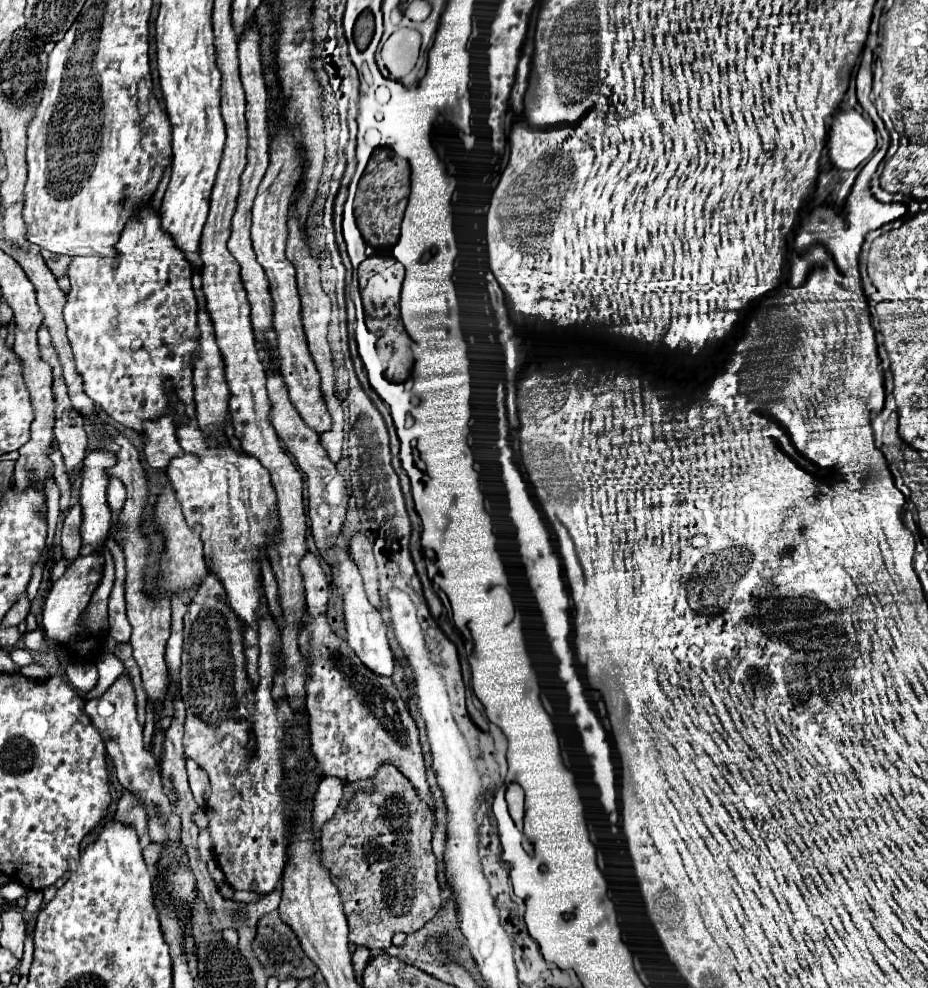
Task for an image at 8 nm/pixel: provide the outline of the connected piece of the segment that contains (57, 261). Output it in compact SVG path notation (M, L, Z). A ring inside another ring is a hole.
M42 251L42 257L44 257L46 265L50 267L50 271L52 271L56 277L66 275L66 267L68 267L68 263L70 263L70 257L68 257L68 255L52 255L50 251Z

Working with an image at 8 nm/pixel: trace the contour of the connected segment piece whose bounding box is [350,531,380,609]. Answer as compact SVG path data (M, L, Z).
M362 531L352 535L350 541L350 555L356 561L362 579L364 579L364 589L368 595L368 601L380 609L380 595L378 595L378 575L376 575L376 561L374 561L374 553L372 553L372 545L366 539L366 535Z

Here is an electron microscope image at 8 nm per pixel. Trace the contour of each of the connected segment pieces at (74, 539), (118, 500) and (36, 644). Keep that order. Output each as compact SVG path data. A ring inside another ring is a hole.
M80 505L68 509L60 539L62 539L60 541L62 555L68 561L68 565L72 565L80 555Z
M110 479L110 485L108 485L108 505L112 511L120 511L124 507L124 501L126 501L126 487L120 479Z
M36 629L36 631L32 631L32 633L26 633L26 635L24 635L24 643L26 643L26 649L46 651L46 641L44 641L42 629Z

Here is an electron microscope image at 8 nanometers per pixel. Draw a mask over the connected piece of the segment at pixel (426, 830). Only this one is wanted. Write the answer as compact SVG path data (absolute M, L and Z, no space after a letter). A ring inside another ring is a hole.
M380 767L372 781L374 793L356 793L344 809L340 807L334 817L324 823L320 841L322 865L330 871L330 879L340 891L344 913L348 917L348 941L380 953L392 945L392 937L398 931L406 935L414 933L438 913L440 887L436 881L436 857L432 853L434 813L396 767Z

